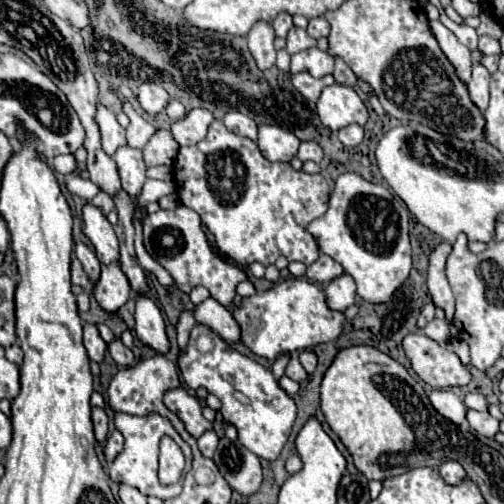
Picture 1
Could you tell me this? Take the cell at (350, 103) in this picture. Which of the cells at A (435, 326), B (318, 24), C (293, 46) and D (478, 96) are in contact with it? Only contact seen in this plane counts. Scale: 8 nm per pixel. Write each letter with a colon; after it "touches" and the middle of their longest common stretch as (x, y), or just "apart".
A: apart
B: apart
C: apart
D: apart

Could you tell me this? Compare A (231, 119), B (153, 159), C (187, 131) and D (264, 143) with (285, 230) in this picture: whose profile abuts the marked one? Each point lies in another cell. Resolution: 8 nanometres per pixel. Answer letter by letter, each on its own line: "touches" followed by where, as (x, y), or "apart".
A: touches (237, 133)
B: touches (176, 157)
C: touches (200, 139)
D: touches (266, 157)

